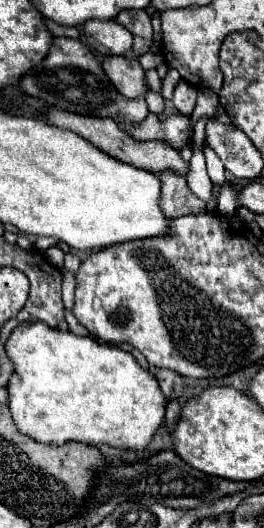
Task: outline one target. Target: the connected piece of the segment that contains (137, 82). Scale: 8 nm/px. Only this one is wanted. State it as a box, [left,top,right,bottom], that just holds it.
[102,56,146,98]

